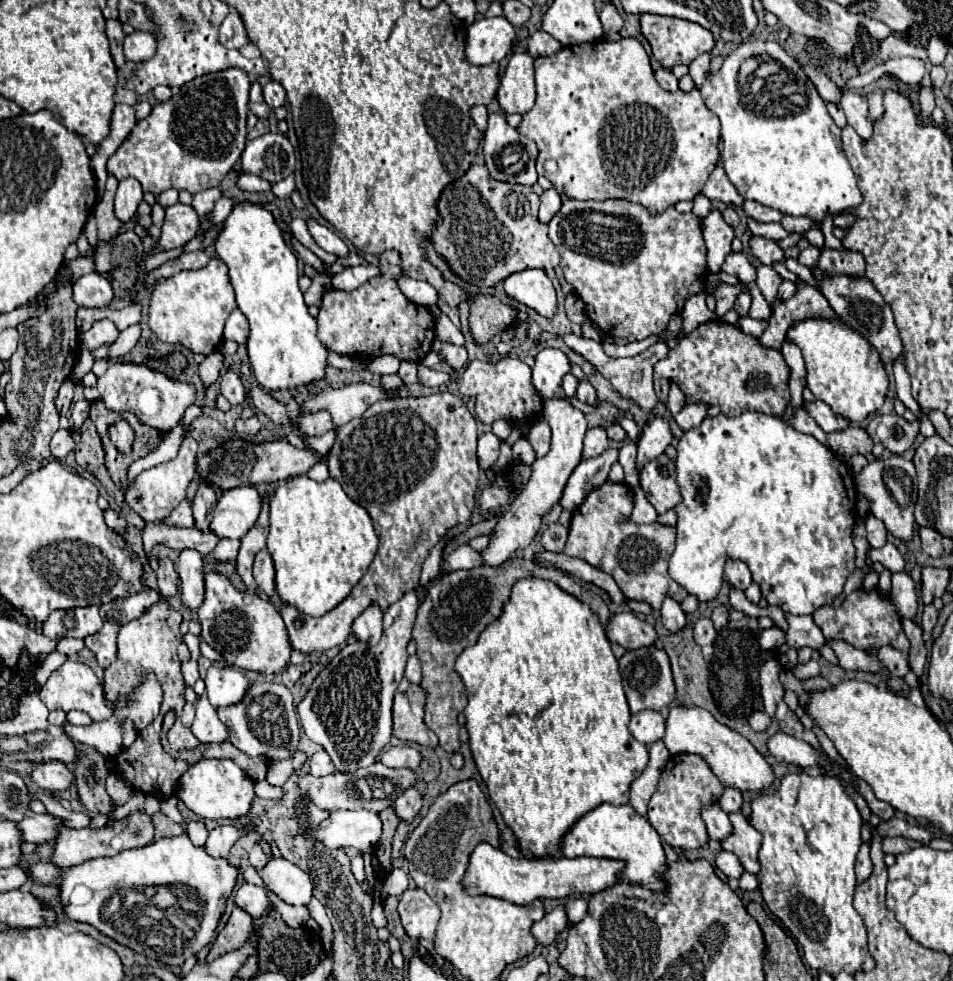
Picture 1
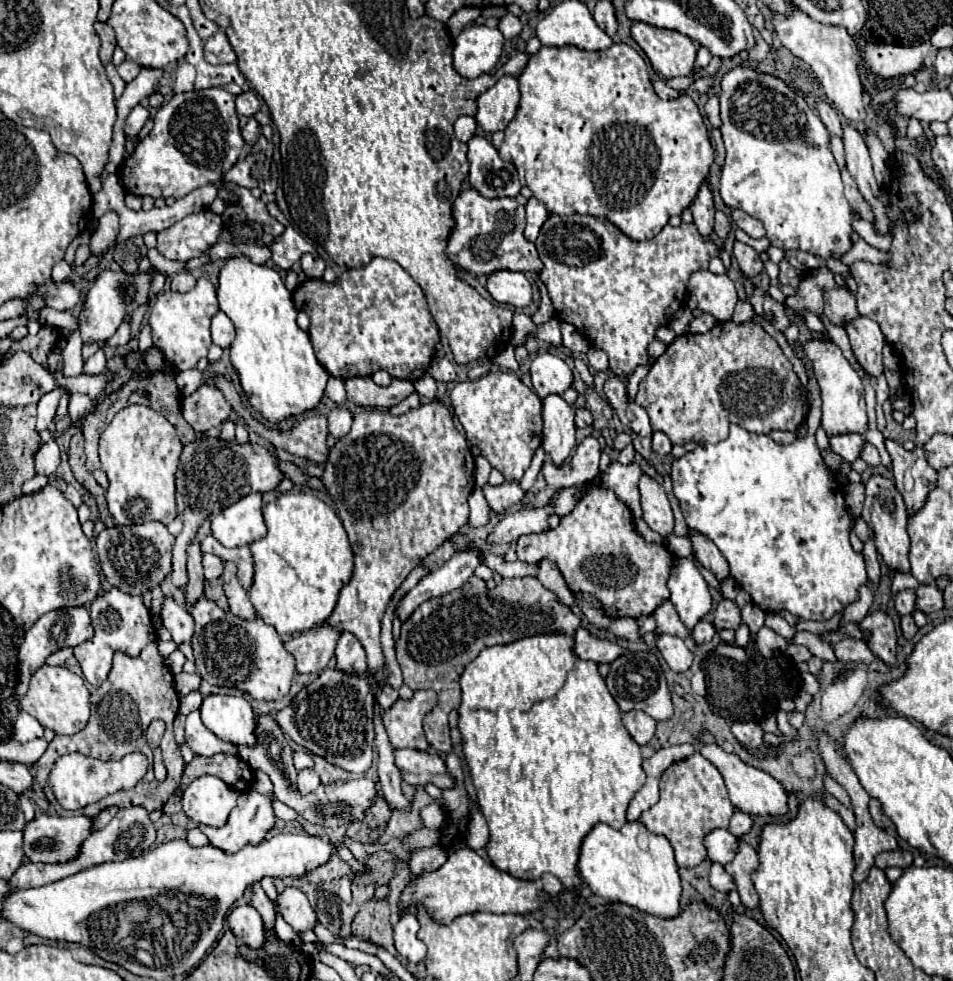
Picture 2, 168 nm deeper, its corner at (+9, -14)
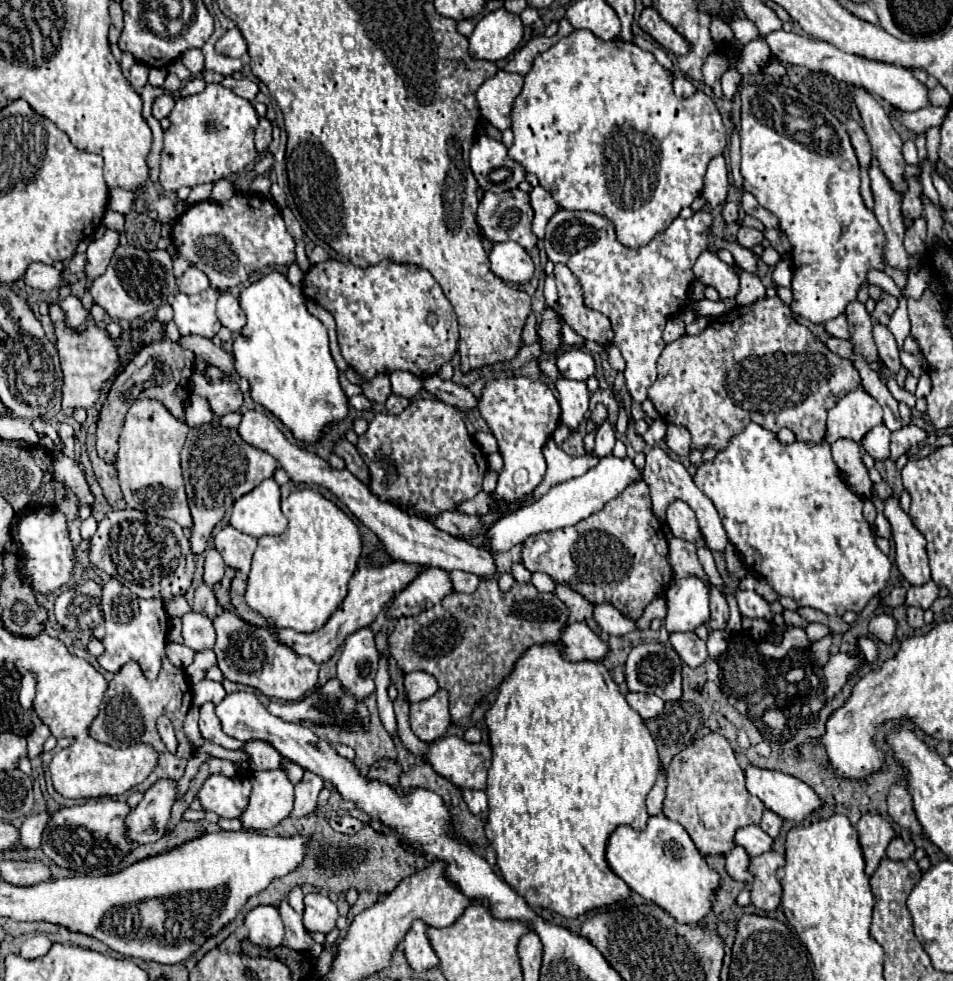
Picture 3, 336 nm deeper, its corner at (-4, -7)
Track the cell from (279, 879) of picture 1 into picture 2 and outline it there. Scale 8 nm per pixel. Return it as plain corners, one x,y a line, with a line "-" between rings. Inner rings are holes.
287,887
281,895
279,895
279,903
277,909
283,913
285,921
297,931
311,931
317,925
317,915
315,909
309,905
309,899
303,891
295,889
295,887

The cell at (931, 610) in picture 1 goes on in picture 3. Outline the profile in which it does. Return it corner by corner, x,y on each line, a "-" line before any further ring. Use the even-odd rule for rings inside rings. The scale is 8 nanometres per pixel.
910,606
908,608
908,624
912,628
922,628
924,626
924,610
922,608
916,608
916,606

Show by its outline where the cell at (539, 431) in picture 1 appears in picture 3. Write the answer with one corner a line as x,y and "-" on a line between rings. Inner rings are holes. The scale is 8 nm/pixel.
606,420
606,422
602,422
600,430
596,432
596,446
594,446
592,454
594,454
596,458
610,456
610,454
612,454
612,448
614,448
614,442
616,442
616,438
614,438
614,430
612,430
610,422

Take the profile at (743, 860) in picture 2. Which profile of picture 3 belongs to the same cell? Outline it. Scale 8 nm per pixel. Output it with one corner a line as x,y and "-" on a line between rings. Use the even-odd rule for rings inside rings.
768,850
760,856
750,858
750,874
754,876
752,904
760,910
774,910
780,906
782,886
776,880
776,870
784,864
784,856

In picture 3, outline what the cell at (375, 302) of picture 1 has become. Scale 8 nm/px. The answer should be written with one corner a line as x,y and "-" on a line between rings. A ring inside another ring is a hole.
326,260
304,274
302,292
334,316
340,352
346,364
364,378
394,370
408,370
418,378
432,376
456,354
456,314
426,268
390,260
360,268

